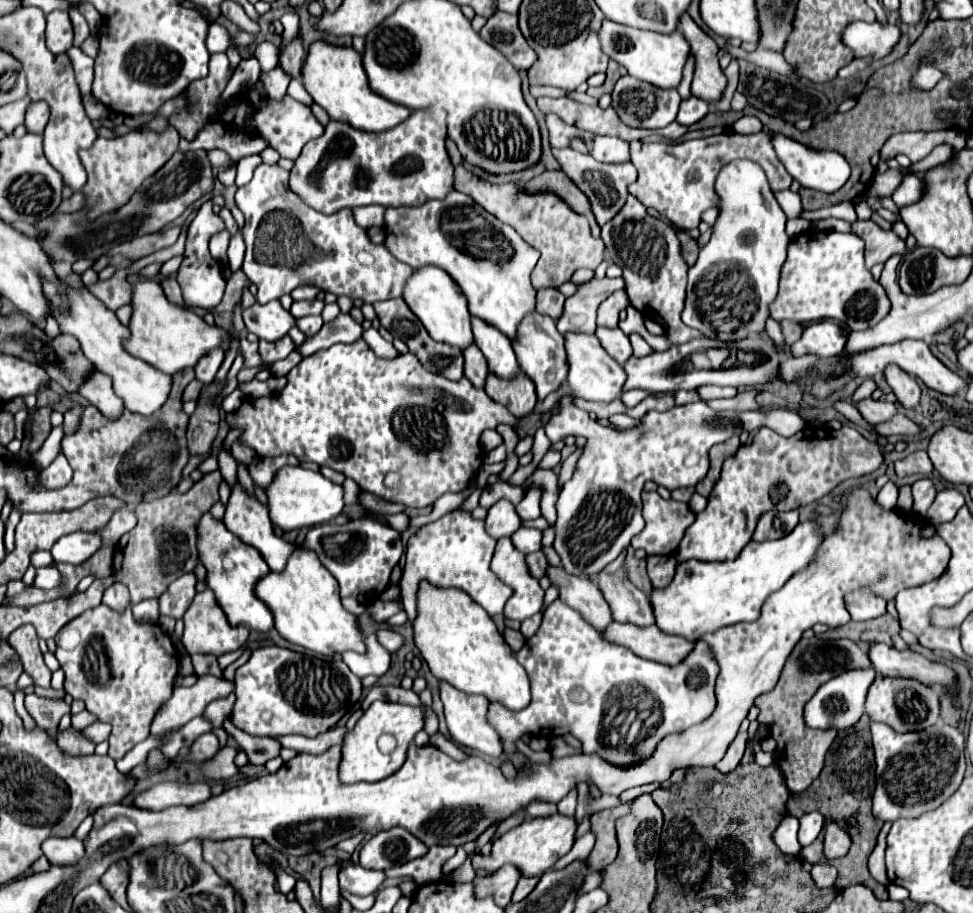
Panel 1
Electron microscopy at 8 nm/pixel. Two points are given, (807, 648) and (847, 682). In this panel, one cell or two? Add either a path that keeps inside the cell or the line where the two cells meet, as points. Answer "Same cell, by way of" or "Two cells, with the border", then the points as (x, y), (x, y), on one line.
Two cells, with the border (837, 732), (837, 729), (834, 728), (826, 730), (809, 728), (803, 718), (806, 703), (814, 696), (820, 685), (841, 675), (844, 671), (873, 668)

